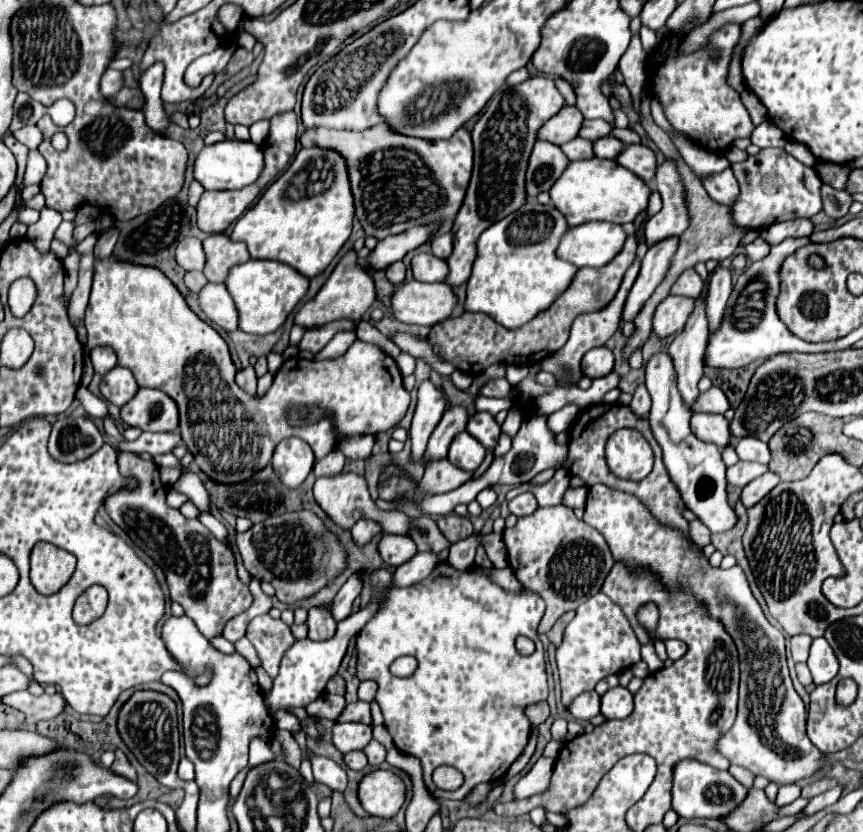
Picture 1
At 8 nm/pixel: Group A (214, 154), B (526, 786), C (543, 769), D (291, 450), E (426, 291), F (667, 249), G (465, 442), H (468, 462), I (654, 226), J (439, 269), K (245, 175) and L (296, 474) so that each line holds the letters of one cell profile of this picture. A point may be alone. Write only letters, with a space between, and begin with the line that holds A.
A K
B C
D L
E
F
G H
I
J

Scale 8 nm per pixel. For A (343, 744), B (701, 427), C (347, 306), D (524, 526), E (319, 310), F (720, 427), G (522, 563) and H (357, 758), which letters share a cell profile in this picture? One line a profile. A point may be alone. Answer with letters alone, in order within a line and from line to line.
A
B F
C E
D G
H

